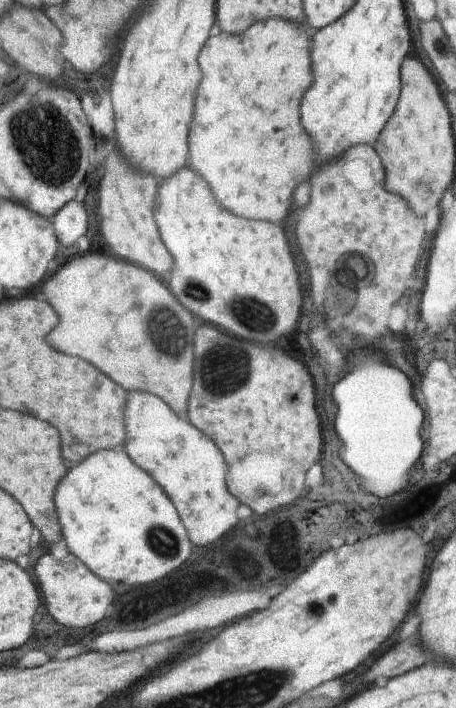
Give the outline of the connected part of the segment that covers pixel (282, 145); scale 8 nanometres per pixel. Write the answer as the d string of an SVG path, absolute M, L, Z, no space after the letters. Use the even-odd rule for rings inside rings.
M280 17L267 18L264 21L256 21L249 29L242 34L226 34L221 32L207 38L204 48L198 55L202 78L196 91L196 110L194 110L194 120L192 120L192 128L190 128L190 142L188 158L190 158L190 168L200 172L204 176L208 186L212 188L216 200L229 210L232 214L242 218L254 218L254 220L270 220L270 222L282 222L288 214L288 210L294 207L293 194L294 188L298 184L304 182L315 166L315 150L314 144L310 142L310 136L306 134L306 130L302 130L301 114L298 112L300 108L300 100L305 95L304 92L310 89L314 80L313 64L311 58L311 42L313 30L306 24L287 21Z

